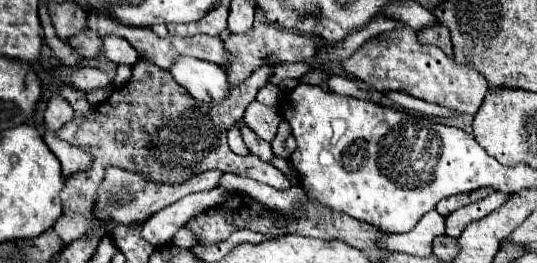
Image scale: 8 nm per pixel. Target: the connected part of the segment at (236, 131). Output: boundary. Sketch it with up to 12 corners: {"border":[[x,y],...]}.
{"border":[[243,118],[229,129],[229,147],[241,156],[249,154],[240,132]]}

